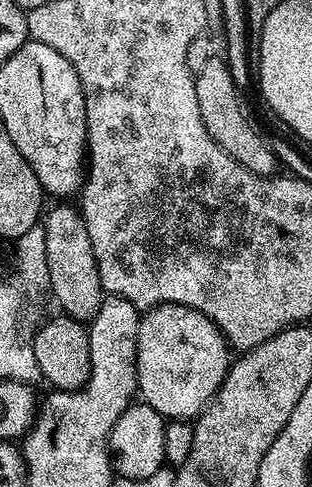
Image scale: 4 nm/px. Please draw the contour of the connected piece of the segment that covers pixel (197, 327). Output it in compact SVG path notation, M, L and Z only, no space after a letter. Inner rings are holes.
M156 305L154 308L147 310L140 318L140 330L136 340L136 387L143 404L154 407L154 411L161 413L165 419L195 419L199 417L204 408L208 406L208 402L216 396L216 392L224 381L224 376L228 374L230 364L228 353L230 354L230 346L225 341L224 334L220 332L220 328L209 317L202 315L202 311L194 311L185 305Z

